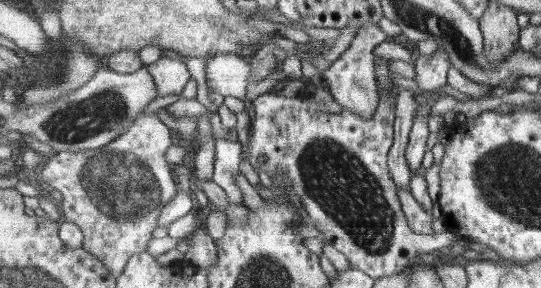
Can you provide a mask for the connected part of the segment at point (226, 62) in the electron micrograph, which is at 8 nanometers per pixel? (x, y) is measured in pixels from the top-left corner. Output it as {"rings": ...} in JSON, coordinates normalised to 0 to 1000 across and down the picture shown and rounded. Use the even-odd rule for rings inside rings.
{"rings":[[[407,184],[381,215],[381,292],[410,333],[453,344],[464,292],[466,226],[440,188]]]}

